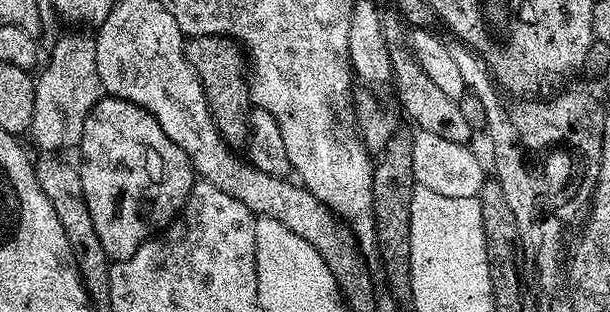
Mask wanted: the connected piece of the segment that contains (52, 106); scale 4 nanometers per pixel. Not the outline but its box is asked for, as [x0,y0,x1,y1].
[30,34,102,154]

